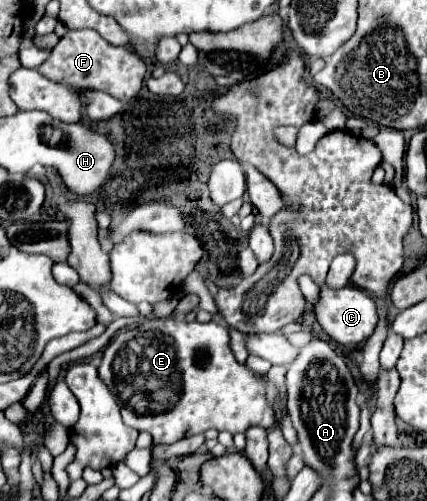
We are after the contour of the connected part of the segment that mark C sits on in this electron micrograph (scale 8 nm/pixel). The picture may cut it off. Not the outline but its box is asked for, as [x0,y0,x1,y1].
[315,284,379,344]

